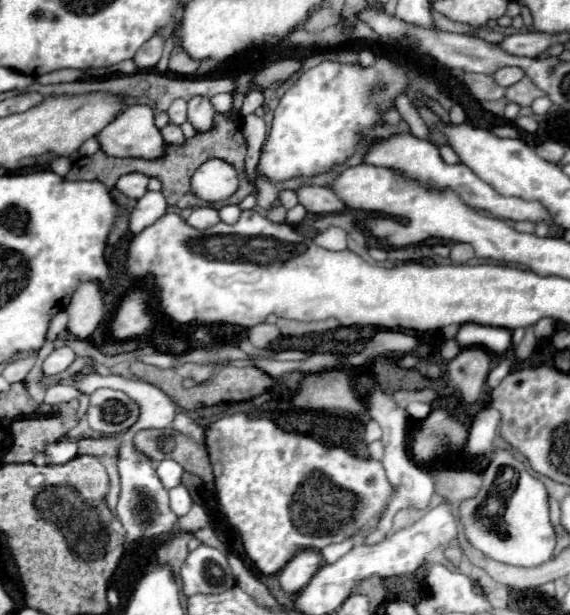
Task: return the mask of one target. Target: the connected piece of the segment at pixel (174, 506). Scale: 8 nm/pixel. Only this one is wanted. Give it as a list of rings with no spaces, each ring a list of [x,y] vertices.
[[[179,485],[169,491],[170,507],[172,511],[179,511],[178,521],[181,516],[185,516],[195,503],[189,491],[184,485]]]

